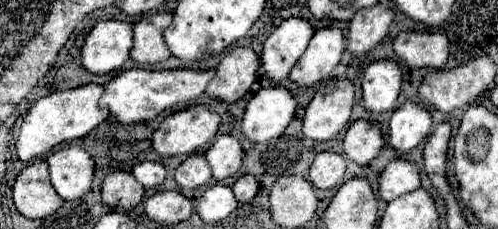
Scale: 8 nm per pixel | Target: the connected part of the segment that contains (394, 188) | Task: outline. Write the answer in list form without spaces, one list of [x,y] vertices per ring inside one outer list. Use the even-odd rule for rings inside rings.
[[[392,161],[380,173],[378,197],[386,203],[392,203],[394,199],[398,199],[406,193],[416,191],[418,187],[420,187],[418,167],[408,161]]]

